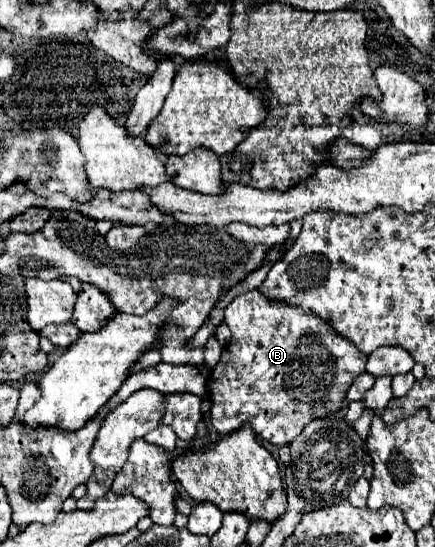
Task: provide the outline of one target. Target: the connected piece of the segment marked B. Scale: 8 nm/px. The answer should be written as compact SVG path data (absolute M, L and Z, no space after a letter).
M258 289L238 295L232 305L226 307L224 323L230 327L232 339L224 347L224 355L208 381L208 399L212 401L210 423L220 435L230 435L240 427L250 425L256 435L272 445L290 445L310 421L336 413L342 407L352 381L366 371L368 357L352 349L348 339L340 339L328 323L284 303L272 305L272 301L264 301Z

